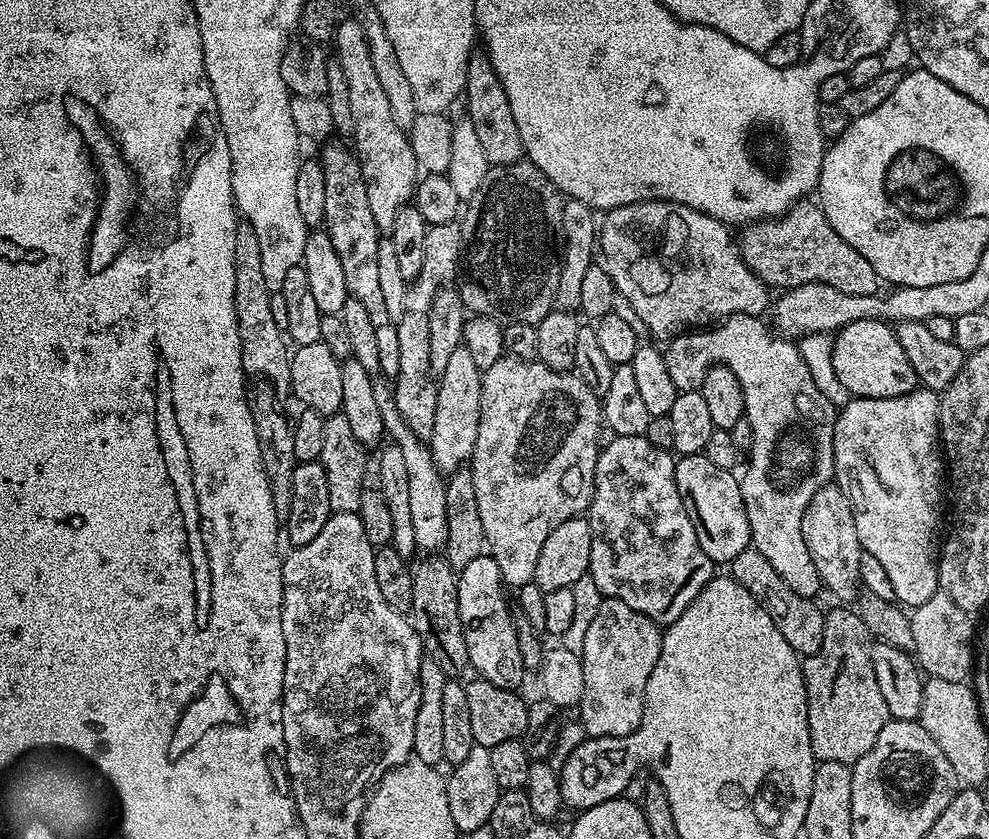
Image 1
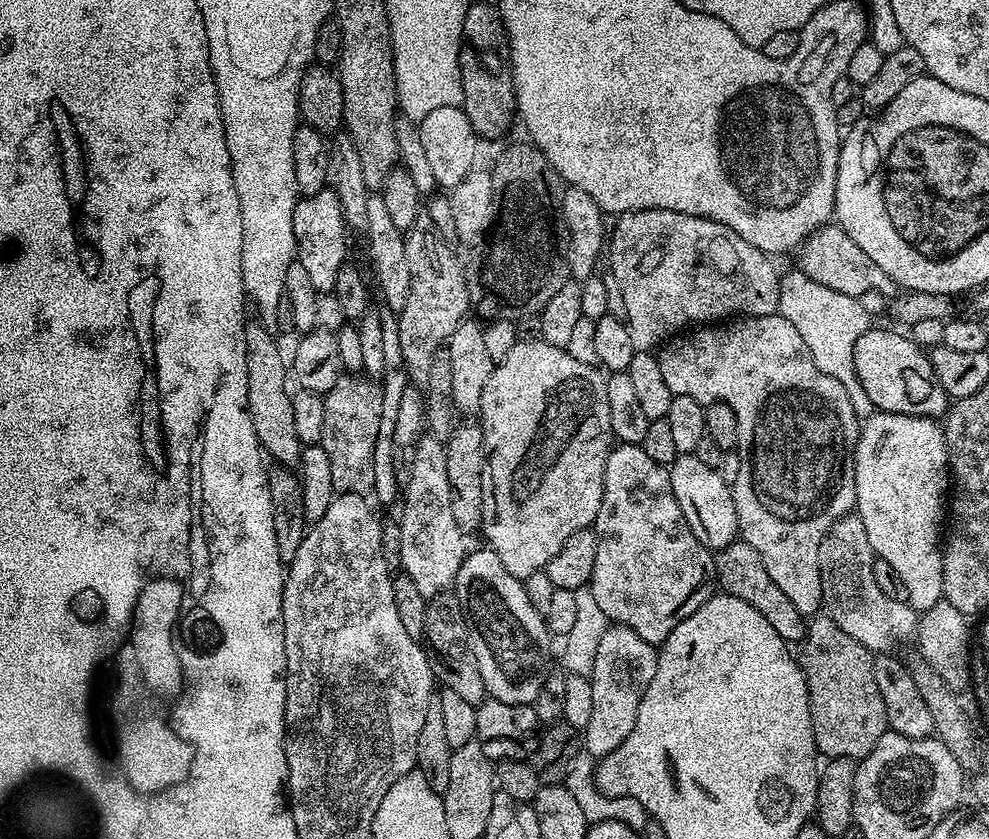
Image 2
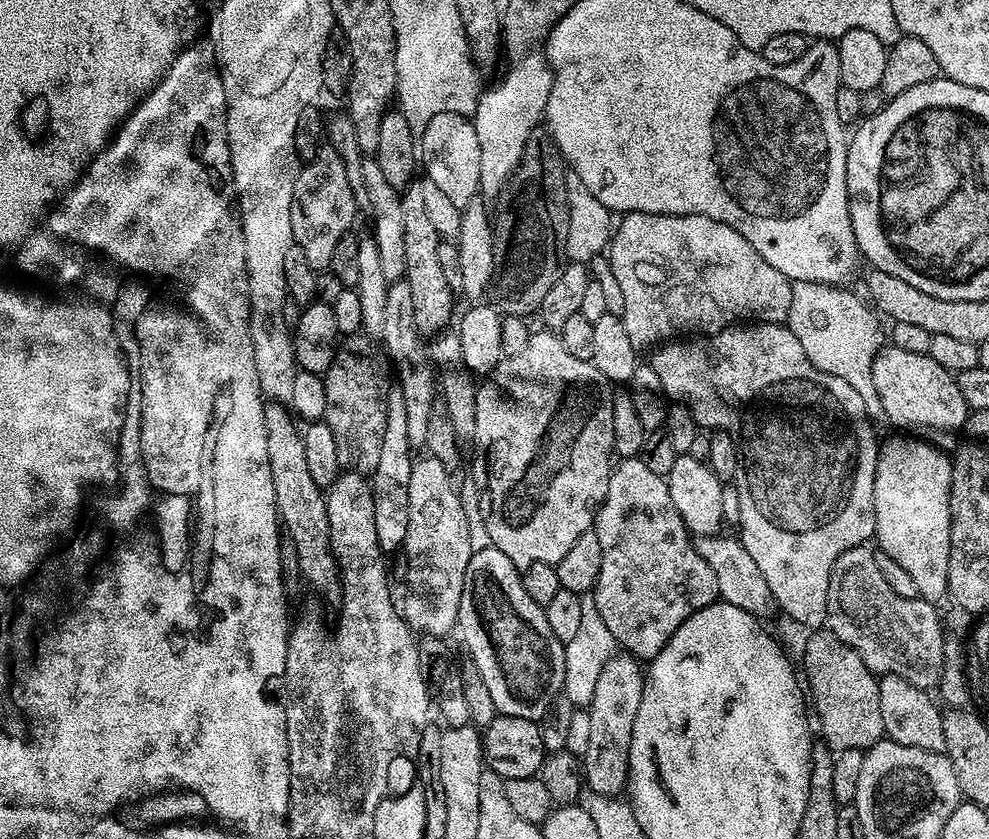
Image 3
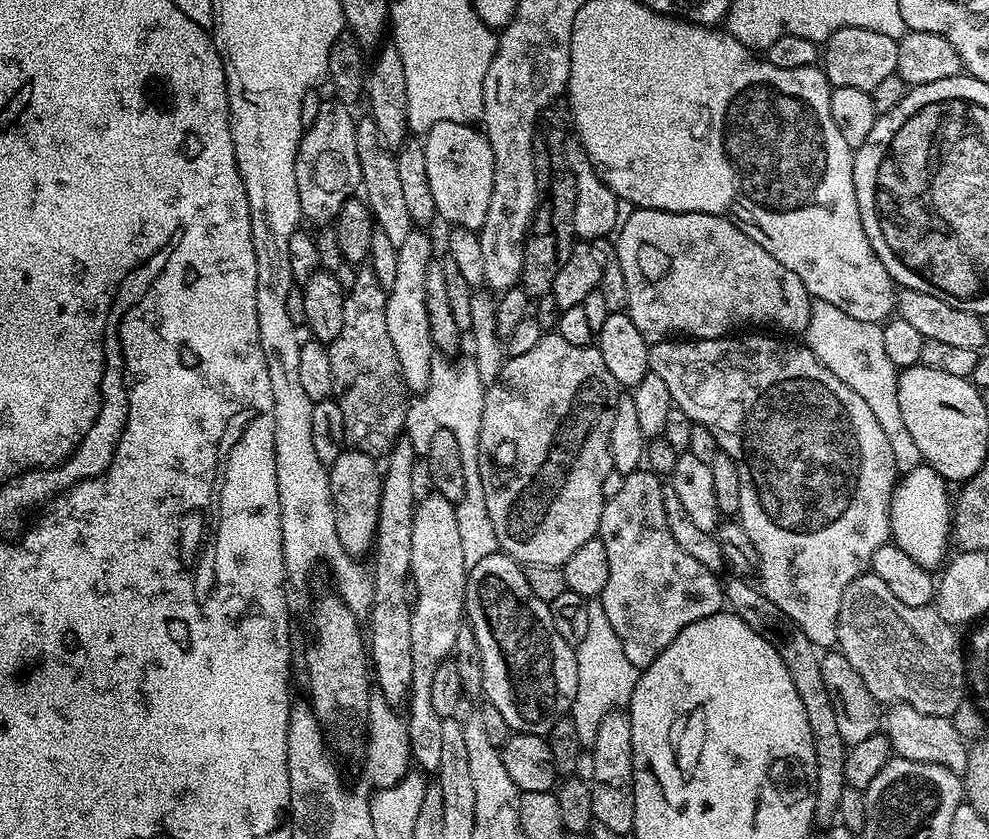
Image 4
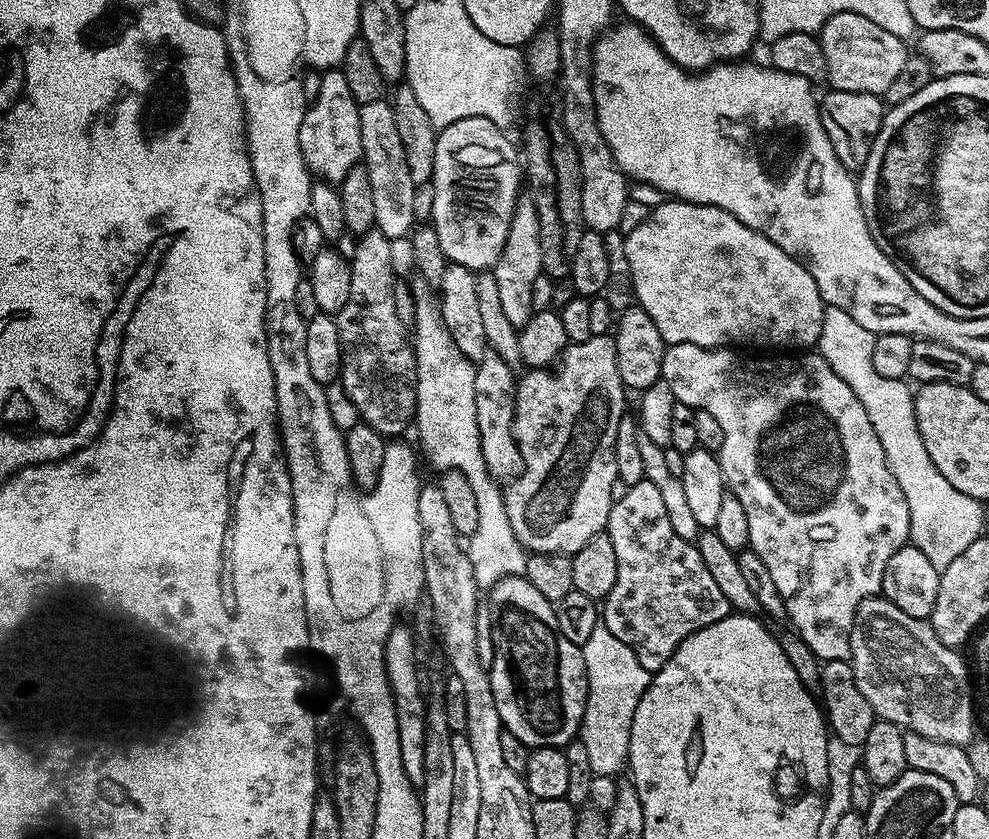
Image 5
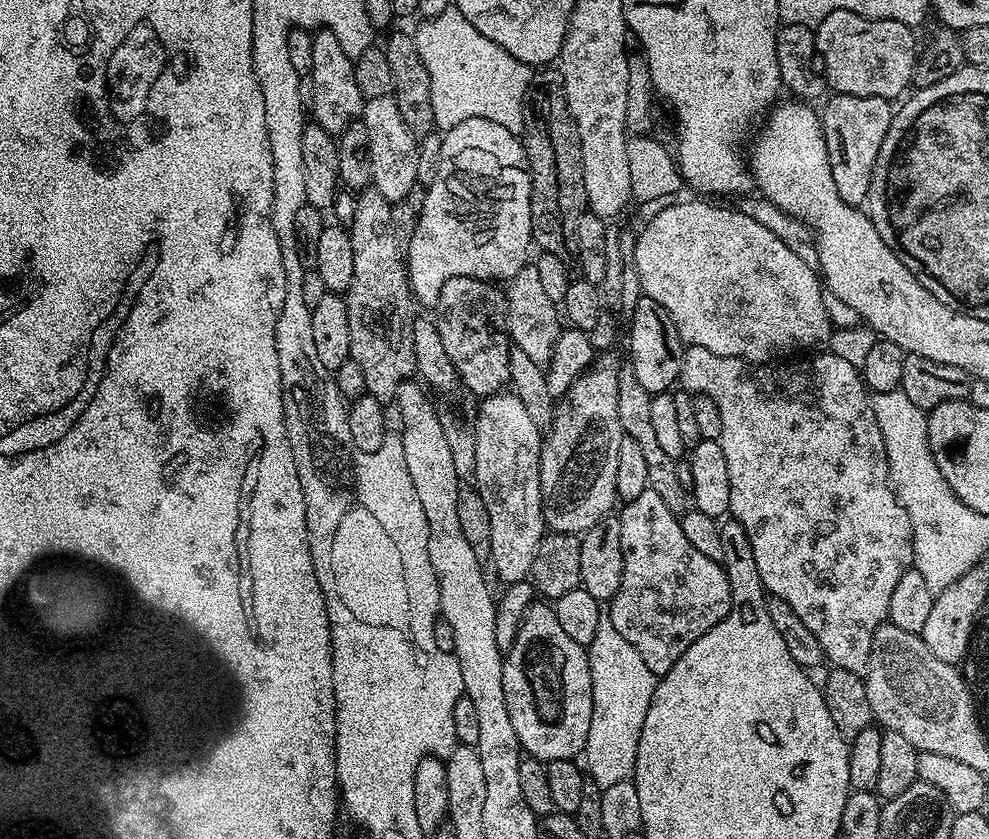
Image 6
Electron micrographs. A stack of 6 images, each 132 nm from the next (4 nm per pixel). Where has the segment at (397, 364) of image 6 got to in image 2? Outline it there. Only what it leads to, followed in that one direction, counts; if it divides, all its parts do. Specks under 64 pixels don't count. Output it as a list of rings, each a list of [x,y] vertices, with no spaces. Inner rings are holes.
[[[344,374],[328,392],[323,393],[326,418],[319,445],[330,458],[333,490],[336,494],[358,494],[367,497],[374,486],[374,442],[378,442],[378,422],[382,414],[382,390],[375,379],[363,374]]]

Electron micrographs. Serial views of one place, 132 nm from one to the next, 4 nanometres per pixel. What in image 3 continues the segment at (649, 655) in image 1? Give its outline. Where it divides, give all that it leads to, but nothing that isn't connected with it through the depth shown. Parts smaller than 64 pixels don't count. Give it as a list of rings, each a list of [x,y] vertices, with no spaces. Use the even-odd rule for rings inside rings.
[[[617,654],[610,658],[594,686],[594,698],[587,705],[590,716],[590,746],[582,757],[584,782],[591,791],[607,796],[620,796],[628,786],[630,738],[634,734],[634,718],[642,702],[645,669],[635,656]]]

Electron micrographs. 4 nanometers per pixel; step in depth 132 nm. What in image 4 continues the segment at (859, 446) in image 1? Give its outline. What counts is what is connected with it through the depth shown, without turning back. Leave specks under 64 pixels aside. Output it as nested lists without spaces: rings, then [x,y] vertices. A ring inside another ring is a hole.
[[[922,462],[916,468],[903,473],[897,479],[896,489],[892,492],[891,543],[906,550],[906,554],[910,554],[910,558],[914,558],[918,566],[929,570],[939,569],[949,555],[948,540],[950,544],[953,505],[950,503],[948,488],[946,481],[929,464]]]

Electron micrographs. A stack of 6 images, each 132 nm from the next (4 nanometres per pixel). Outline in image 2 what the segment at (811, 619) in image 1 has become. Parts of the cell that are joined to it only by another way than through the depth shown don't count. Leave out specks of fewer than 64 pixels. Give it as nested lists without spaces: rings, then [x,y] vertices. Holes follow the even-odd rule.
[[[736,539],[730,546],[719,549],[714,556],[716,562],[716,583],[727,595],[734,598],[742,598],[742,602],[750,602],[774,630],[784,640],[789,642],[803,641],[806,635],[806,618],[797,608],[789,602],[786,594],[782,594],[782,589],[778,587],[766,574],[766,566],[762,566],[762,557],[758,555],[758,550],[750,546],[745,540]]]

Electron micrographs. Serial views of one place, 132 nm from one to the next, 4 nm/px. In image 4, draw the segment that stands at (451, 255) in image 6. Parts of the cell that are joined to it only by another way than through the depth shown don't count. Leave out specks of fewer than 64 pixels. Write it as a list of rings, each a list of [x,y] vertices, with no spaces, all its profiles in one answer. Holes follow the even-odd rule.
[[[440,121],[423,137],[422,147],[439,219],[449,220],[449,225],[458,228],[479,230],[486,222],[490,190],[494,190],[494,150],[490,150],[490,142],[478,138],[477,129],[471,124]]]

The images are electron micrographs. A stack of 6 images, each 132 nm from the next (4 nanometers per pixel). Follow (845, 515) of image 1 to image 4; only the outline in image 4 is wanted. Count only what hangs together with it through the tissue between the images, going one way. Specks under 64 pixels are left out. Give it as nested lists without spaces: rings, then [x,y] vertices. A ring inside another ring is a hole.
[[[870,570],[863,576],[854,578],[846,590],[842,590],[840,609],[838,610],[838,650],[858,670],[866,690],[884,706],[909,704],[922,714],[934,714],[951,718],[954,710],[966,698],[965,653],[960,653],[960,644],[956,641],[957,629],[941,618],[935,607],[905,606],[894,593]]]

